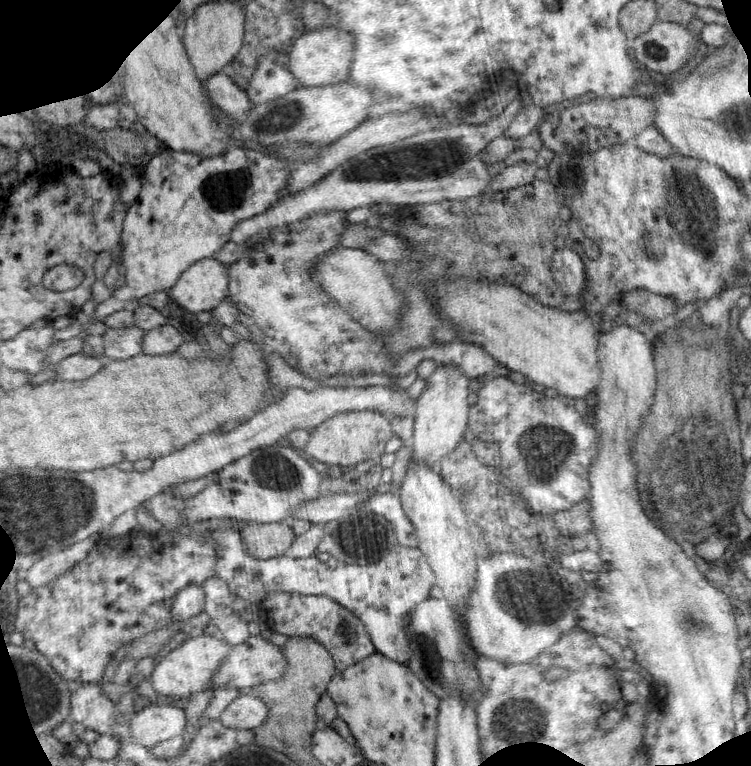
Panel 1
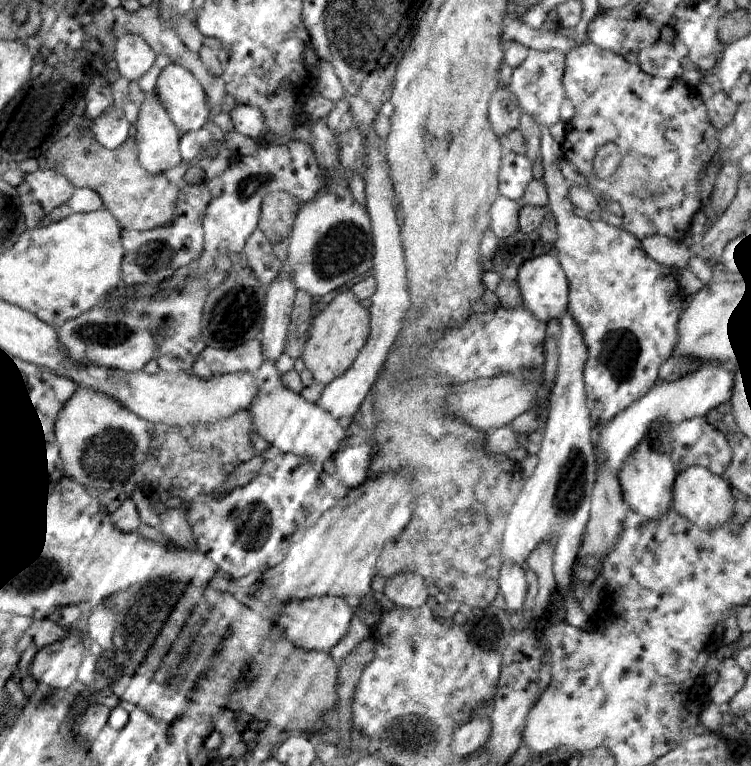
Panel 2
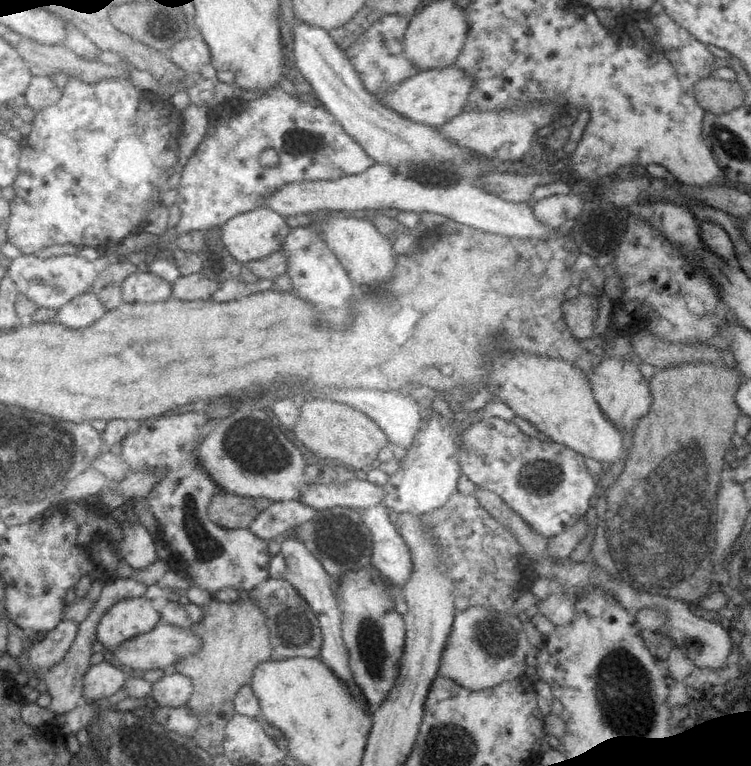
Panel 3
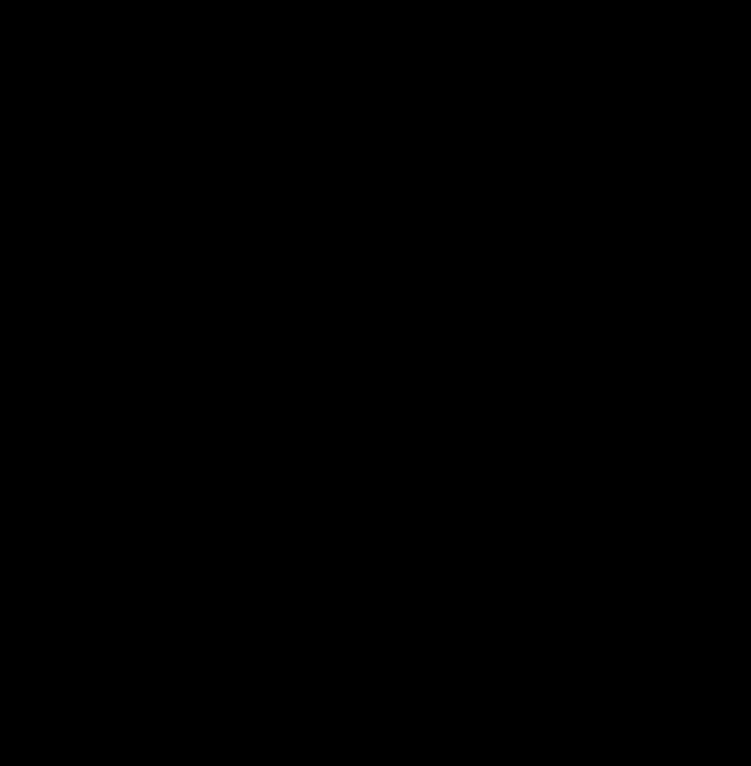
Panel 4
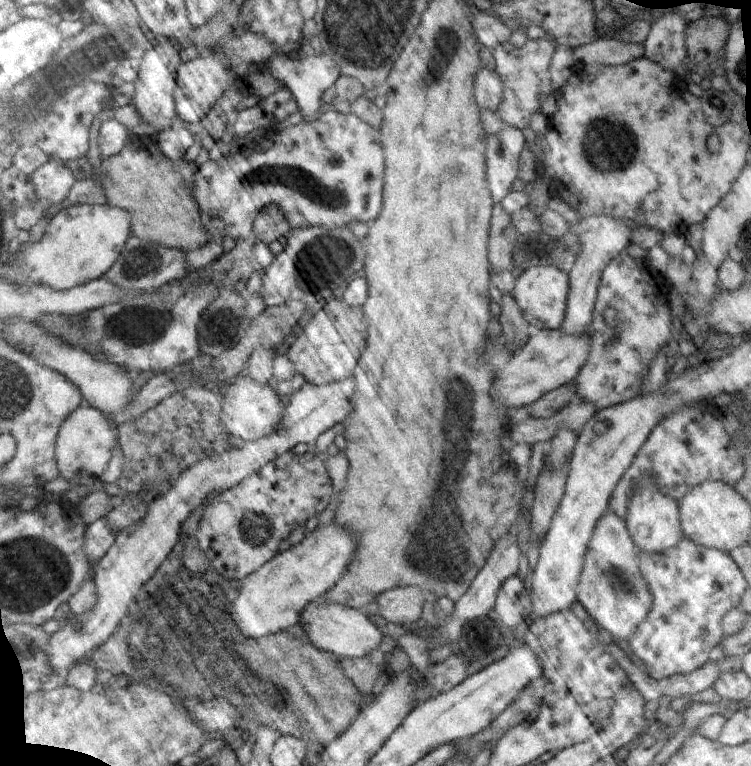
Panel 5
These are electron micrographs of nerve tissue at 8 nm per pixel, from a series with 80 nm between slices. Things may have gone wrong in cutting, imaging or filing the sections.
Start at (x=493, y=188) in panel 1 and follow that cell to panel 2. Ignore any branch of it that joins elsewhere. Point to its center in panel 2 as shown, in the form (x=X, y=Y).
(x=513, y=584)

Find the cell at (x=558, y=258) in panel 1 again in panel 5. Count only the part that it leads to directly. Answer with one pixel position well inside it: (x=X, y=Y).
(x=400, y=605)

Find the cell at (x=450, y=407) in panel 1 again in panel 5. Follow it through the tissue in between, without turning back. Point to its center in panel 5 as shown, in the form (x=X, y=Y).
(x=250, y=412)

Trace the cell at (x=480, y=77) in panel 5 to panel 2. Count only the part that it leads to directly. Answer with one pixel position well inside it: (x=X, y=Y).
(x=504, y=112)

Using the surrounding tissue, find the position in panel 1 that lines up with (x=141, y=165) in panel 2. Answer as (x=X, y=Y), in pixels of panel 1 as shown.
(x=273, y=673)

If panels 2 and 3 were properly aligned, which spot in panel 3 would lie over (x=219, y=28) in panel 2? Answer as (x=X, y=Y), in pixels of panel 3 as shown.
(x=54, y=601)

